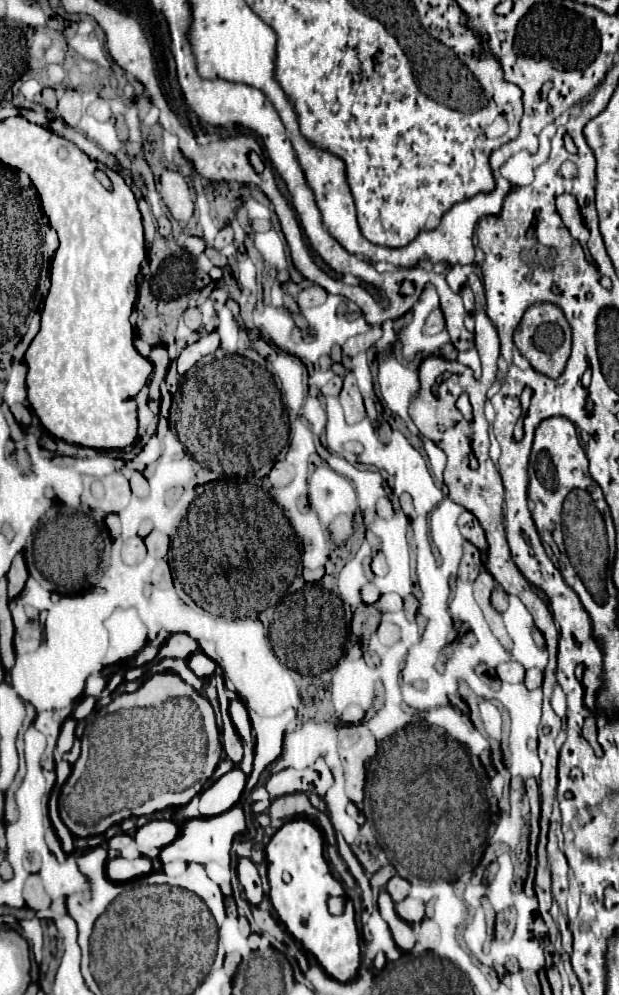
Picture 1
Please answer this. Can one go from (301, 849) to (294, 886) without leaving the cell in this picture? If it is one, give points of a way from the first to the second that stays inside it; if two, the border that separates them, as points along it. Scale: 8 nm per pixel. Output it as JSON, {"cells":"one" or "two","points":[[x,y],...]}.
{"cells":"one","points":[[304,867]]}

